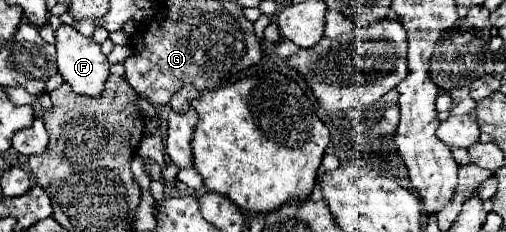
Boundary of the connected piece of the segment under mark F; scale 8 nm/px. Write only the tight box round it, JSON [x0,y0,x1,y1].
[55,25,109,97]

